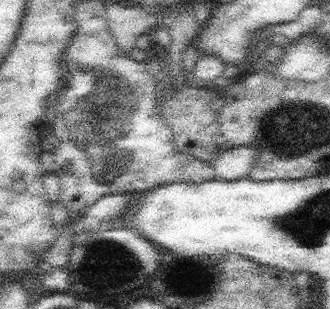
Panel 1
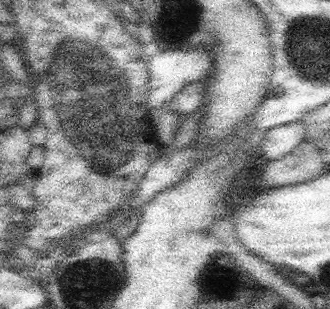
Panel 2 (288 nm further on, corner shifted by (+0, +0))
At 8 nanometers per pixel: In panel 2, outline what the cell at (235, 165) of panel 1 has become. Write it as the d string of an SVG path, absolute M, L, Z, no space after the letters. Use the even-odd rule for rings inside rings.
M291 122L287 126L277 126L267 130L263 142L261 142L261 152L265 160L277 160L285 154L289 154L299 142L305 140L305 124L303 122Z

